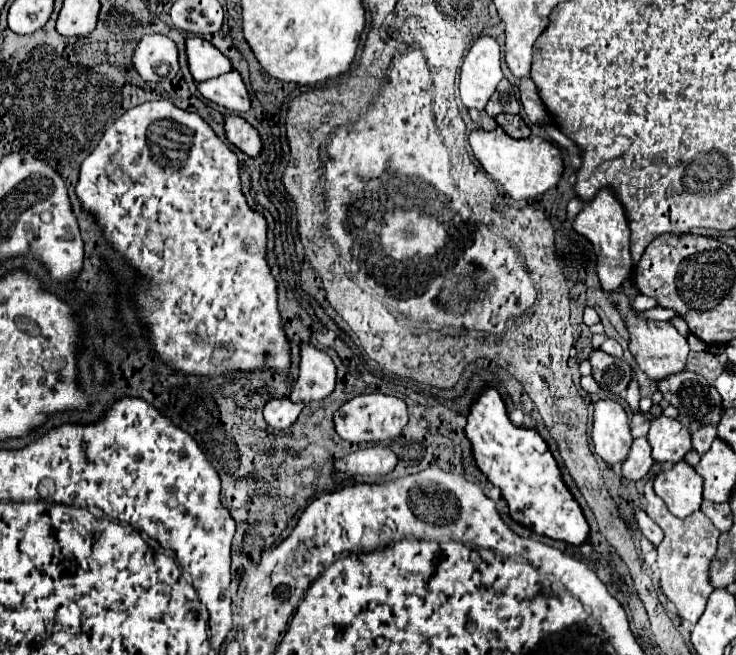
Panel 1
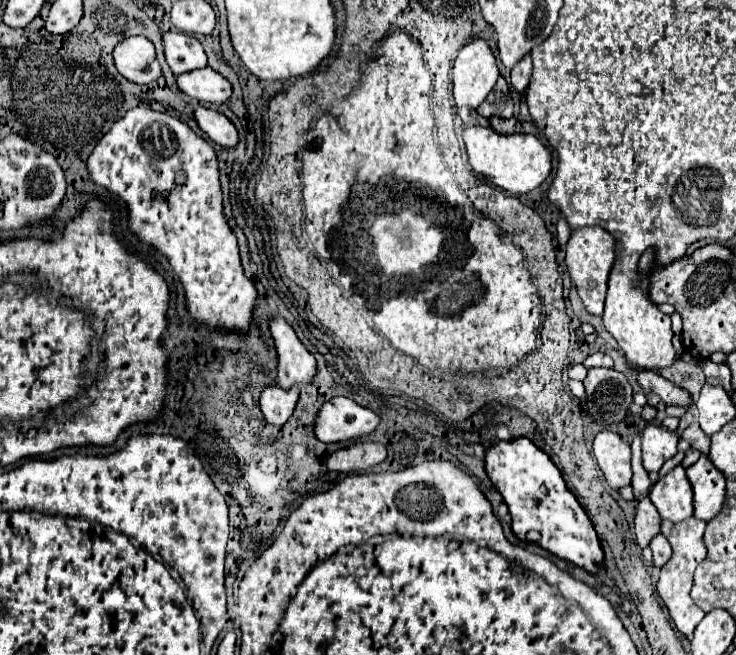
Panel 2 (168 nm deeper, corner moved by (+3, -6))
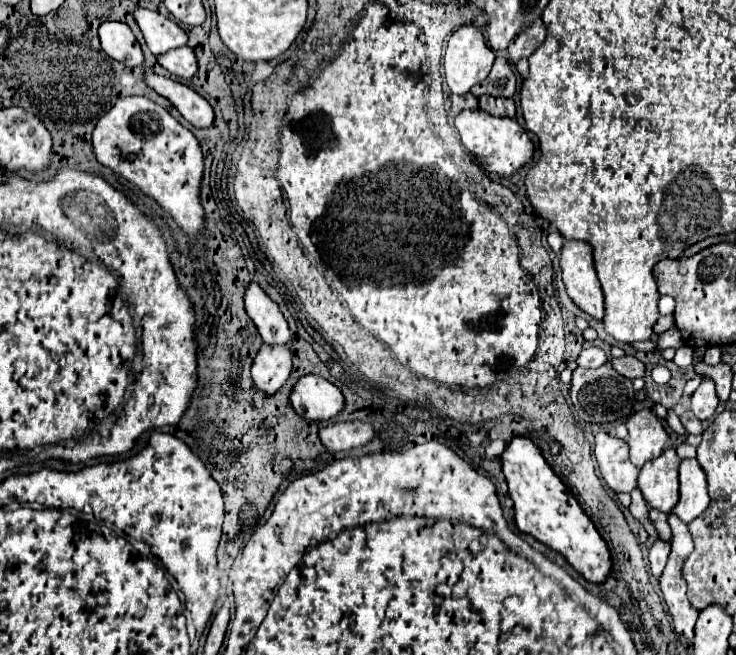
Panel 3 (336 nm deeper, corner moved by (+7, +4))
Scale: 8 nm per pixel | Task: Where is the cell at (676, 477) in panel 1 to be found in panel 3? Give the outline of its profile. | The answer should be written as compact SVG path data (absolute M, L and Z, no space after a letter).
M666 448L656 460L646 462L640 468L638 486L644 500L658 510L672 510L680 498L678 482L680 458L674 448Z

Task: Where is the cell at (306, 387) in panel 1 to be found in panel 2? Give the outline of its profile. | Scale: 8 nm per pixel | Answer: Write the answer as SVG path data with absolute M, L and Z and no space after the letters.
M272 316L268 324L278 354L278 384L282 388L290 388L292 384L312 382L312 376L316 374L316 360L298 340L292 326L286 324L282 316Z

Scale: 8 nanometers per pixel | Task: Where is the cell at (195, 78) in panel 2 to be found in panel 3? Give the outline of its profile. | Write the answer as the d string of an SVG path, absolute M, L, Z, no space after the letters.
M182 46L176 50L170 50L168 54L158 56L158 62L174 76L178 78L186 78L190 80L196 72L198 72L198 62L196 62L196 54L192 48Z

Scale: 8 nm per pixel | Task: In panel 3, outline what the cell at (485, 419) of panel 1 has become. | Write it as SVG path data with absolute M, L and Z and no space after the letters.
M514 436L504 448L500 464L508 484L508 494L514 500L514 522L520 532L530 534L560 552L588 582L604 582L612 568L610 550L578 500L544 460L540 448L526 436Z

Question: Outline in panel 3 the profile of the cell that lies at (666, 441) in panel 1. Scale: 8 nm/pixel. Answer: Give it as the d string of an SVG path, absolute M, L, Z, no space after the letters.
M640 410L626 422L630 438L630 460L636 468L658 458L668 442L668 432L664 430L660 418L652 410Z

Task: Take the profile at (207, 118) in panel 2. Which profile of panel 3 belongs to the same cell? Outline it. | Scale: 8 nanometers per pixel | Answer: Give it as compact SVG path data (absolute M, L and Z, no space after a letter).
M146 72L146 82L156 92L160 92L164 98L168 98L178 112L196 128L210 128L214 124L214 110L200 94L196 94L192 88L174 82L170 78L156 76L152 72Z

